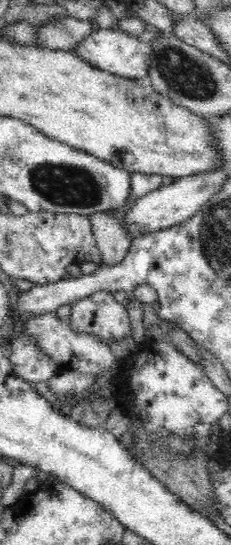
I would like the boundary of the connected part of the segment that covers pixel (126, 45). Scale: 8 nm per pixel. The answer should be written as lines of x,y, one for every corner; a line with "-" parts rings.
95,28
92,34
84,38
73,50
76,56
100,70
117,74
124,78
136,79
147,82
147,74
151,65
152,46
142,41
137,36
126,35
118,28
116,31

